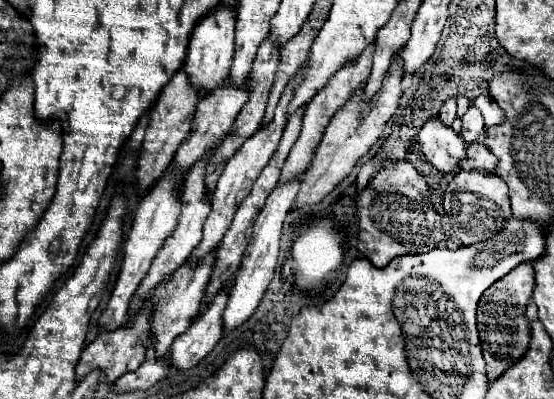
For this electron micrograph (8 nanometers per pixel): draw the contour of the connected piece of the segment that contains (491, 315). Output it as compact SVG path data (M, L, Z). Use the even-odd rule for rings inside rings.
M525 262L525 264L519 264L517 268L513 268L513 272L509 272L501 280L497 280L493 284L493 288L487 288L479 300L477 328L479 328L483 356L487 362L489 380L499 378L507 368L511 368L515 362L519 362L525 356L525 352L529 350L531 324L525 316L525 306L533 294L533 286L535 286L535 272L533 272L533 266Z

